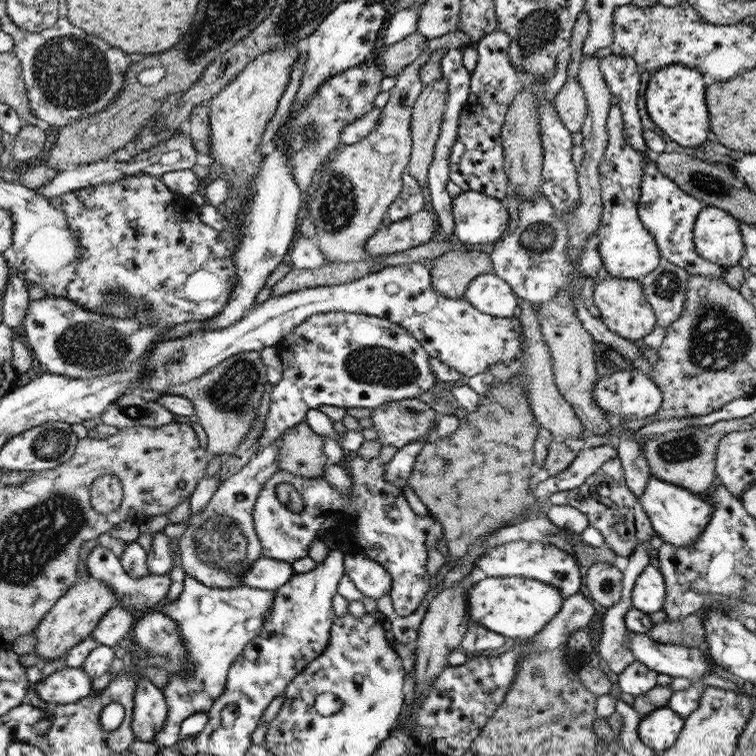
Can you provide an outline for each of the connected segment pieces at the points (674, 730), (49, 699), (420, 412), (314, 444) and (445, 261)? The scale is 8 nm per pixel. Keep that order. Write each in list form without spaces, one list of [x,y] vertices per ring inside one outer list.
[[[660,707],[640,719],[638,734],[646,746],[661,753],[676,742],[684,720],[674,709]]]
[[[68,667],[42,678],[34,689],[42,700],[52,705],[80,701],[93,693],[92,679],[82,667]]]
[[[405,398],[375,408],[371,419],[382,446],[400,449],[410,442],[426,438],[439,416],[426,402]]]
[[[306,420],[290,427],[276,441],[280,444],[278,466],[281,470],[303,478],[324,477],[324,466],[328,464],[324,435],[314,432]]]
[[[453,250],[431,260],[430,282],[434,290],[446,298],[465,296],[470,282],[482,274],[493,273],[488,253],[481,251]]]

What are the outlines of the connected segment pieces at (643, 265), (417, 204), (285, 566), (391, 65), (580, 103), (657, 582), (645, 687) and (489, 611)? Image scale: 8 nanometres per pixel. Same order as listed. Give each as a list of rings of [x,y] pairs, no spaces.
[[[610,105],[606,124],[608,143],[598,167],[602,192],[602,213],[596,232],[600,239],[598,251],[606,272],[612,278],[640,280],[655,270],[661,259],[654,235],[650,234],[638,217],[638,200],[641,196],[646,154],[640,154],[626,144],[622,133],[624,120],[618,105]]]
[[[405,172],[402,180],[403,188],[398,198],[388,209],[388,216],[393,222],[401,221],[414,213],[418,213],[425,206],[425,198],[422,196],[422,189],[420,189],[416,178]]]
[[[263,557],[240,574],[240,584],[274,591],[285,585],[292,576],[294,569],[290,563]]]
[[[414,33],[388,47],[380,58],[383,77],[396,77],[404,68],[410,66],[428,45],[428,40]]]
[[[576,76],[567,78],[567,82],[554,97],[554,103],[556,112],[566,129],[570,133],[581,132],[586,113],[588,113],[588,106],[586,106],[582,84],[579,83]]]
[[[646,565],[632,588],[632,606],[647,614],[660,611],[666,600],[666,583],[659,568]]]
[[[634,661],[619,675],[615,676],[615,688],[617,692],[626,692],[632,696],[638,696],[648,692],[657,685],[658,673],[644,666],[642,662]]]
[[[480,576],[468,590],[469,616],[472,624],[480,624],[510,640],[531,638],[562,609],[565,598],[558,587],[519,576]]]

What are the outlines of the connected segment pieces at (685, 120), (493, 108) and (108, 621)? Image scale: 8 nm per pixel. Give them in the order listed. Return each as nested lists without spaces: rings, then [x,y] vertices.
[[[674,64],[652,74],[644,95],[646,111],[655,126],[660,128],[676,144],[686,148],[694,148],[699,153],[711,133],[705,99],[706,86],[702,74],[699,74],[695,69]]]
[[[495,31],[486,34],[475,46],[478,53],[476,69],[470,78],[470,96],[464,104],[458,120],[458,137],[450,152],[449,180],[463,192],[474,190],[492,198],[503,199],[508,192],[508,175],[504,170],[504,151],[501,142],[502,123],[514,95],[523,87],[529,87],[539,78],[535,74],[519,72],[509,58],[509,35]]]
[[[118,604],[98,622],[91,636],[102,646],[119,644],[136,624],[133,615]]]

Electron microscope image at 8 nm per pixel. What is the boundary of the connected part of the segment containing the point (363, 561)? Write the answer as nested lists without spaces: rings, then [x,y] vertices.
[[[344,554],[343,565],[345,573],[364,596],[376,600],[384,594],[390,594],[392,578],[378,562],[364,554]]]

